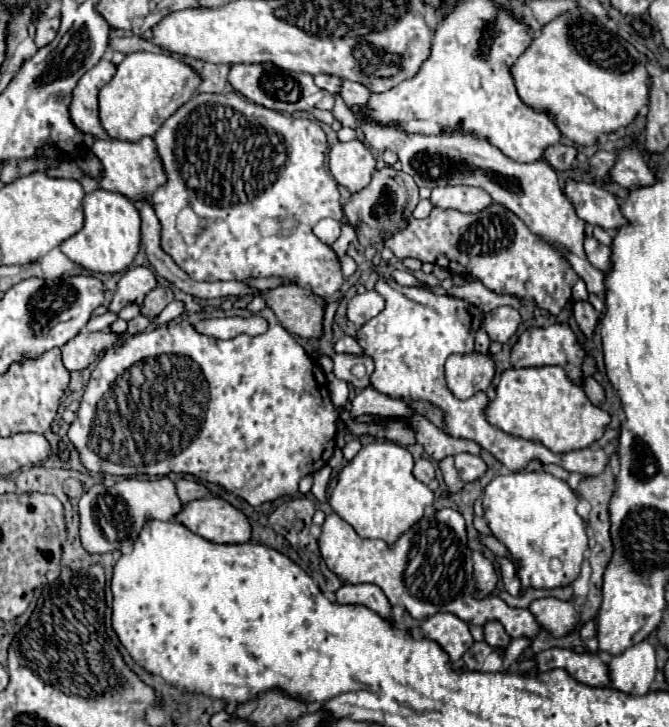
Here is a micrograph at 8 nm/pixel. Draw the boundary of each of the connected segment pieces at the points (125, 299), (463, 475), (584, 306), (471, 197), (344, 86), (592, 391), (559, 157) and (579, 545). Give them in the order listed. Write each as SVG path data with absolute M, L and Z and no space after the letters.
M135 266L131 270L127 270L123 274L123 278L119 280L117 284L117 290L115 290L115 296L109 304L109 310L111 312L119 312L123 306L131 304L131 302L137 302L141 304L143 298L157 286L157 280L155 280L155 274L145 268L145 266Z
M457 454L455 456L455 468L457 468L459 478L463 482L473 482L473 480L481 478L487 470L481 456L473 456L473 454Z
M575 302L573 316L575 316L579 328L583 330L583 334L585 336L591 336L595 324L599 322L599 314L595 312L595 308L589 302Z
M441 186L433 188L431 202L439 208L453 208L459 212L481 212L491 204L491 196L475 186Z
M341 80L341 88L339 88L341 98L345 100L345 104L361 104L361 100L365 100L365 96L369 96L369 88L359 84L359 82L351 82L351 80Z
M585 378L583 380L583 390L585 390L587 398L591 400L591 404L597 404L597 406L605 404L605 390L601 388L601 384L595 378Z
M555 144L545 150L545 160L553 166L555 172L569 170L575 162L575 156L577 156L577 150L573 146L565 146L565 144Z
M513 472L505 476L495 476L483 488L483 510L485 520L493 532L493 536L503 542L509 552L519 560L517 576L521 580L521 592L529 586L533 588L557 588L571 584L579 572L583 562L583 552L587 550L587 532L585 520L577 514L579 496L567 486L567 482L547 474L547 472Z

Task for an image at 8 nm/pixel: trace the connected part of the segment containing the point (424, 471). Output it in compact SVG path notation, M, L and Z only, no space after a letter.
M421 458L421 460L417 460L417 462L415 462L413 476L415 476L417 480L421 480L423 484L429 484L429 482L435 478L435 466L431 464L431 460Z

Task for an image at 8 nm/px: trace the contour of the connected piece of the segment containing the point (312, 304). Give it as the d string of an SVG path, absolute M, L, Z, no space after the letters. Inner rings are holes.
M283 284L263 294L265 304L275 312L279 324L297 336L319 338L325 300L313 296L307 288Z

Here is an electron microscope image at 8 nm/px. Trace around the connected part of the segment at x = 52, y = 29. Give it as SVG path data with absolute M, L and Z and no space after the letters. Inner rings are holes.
M41 14L37 18L37 34L35 34L35 44L41 48L45 44L49 44L55 34L57 34L57 28L59 28L59 18L53 16L53 18L47 18L45 14Z

